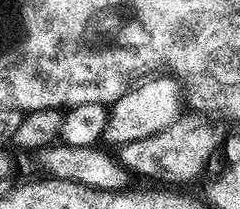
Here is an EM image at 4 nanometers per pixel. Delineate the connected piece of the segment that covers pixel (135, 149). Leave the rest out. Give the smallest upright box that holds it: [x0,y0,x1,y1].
[116,115,220,187]

